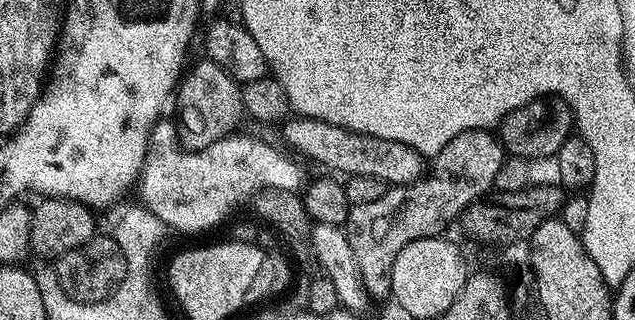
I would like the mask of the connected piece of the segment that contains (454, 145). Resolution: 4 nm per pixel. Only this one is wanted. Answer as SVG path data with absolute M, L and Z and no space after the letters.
M488 129L463 131L458 137L451 139L451 143L443 147L443 151L439 151L436 157L432 158L433 174L430 177L428 174L424 179L413 181L409 185L394 185L386 188L384 195L375 199L375 203L359 203L350 208L349 217L343 228L349 237L351 251L355 251L355 263L359 263L359 275L363 275L365 289L368 290L370 298L390 296L391 269L399 251L402 251L403 247L412 240L444 234L449 221L456 222L468 205L482 200L488 194L485 192L493 189L495 175L499 175L499 167L503 167L506 159L505 146L501 144L496 132Z

